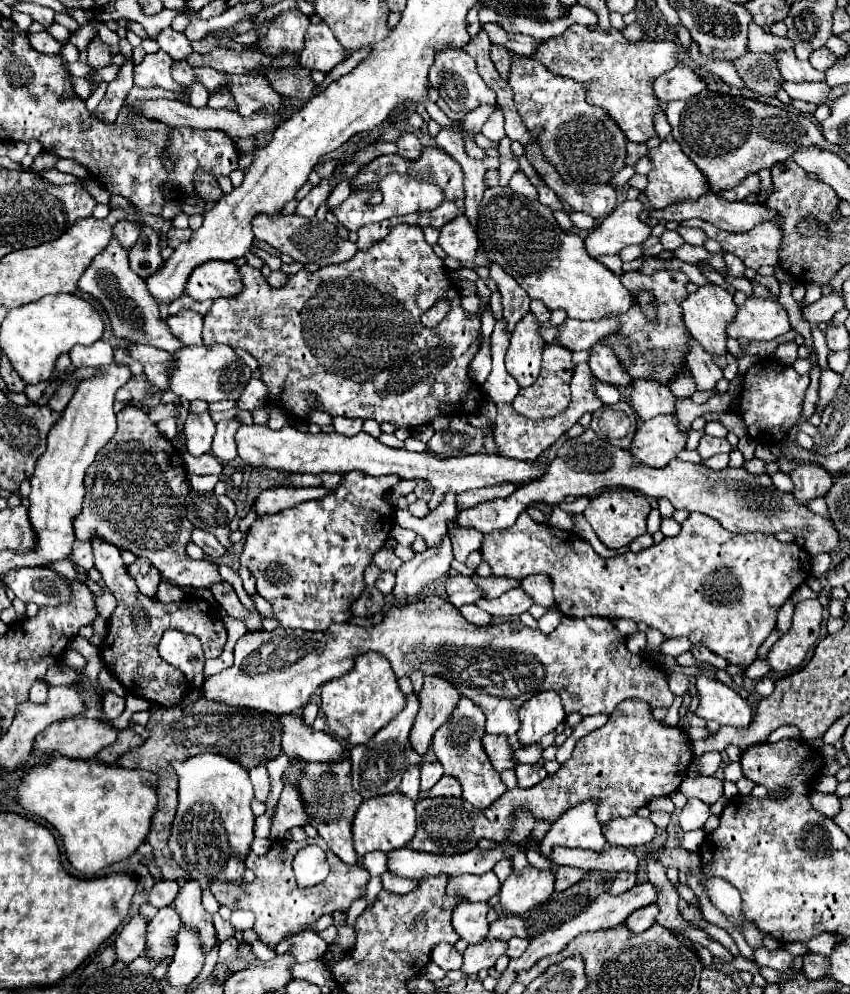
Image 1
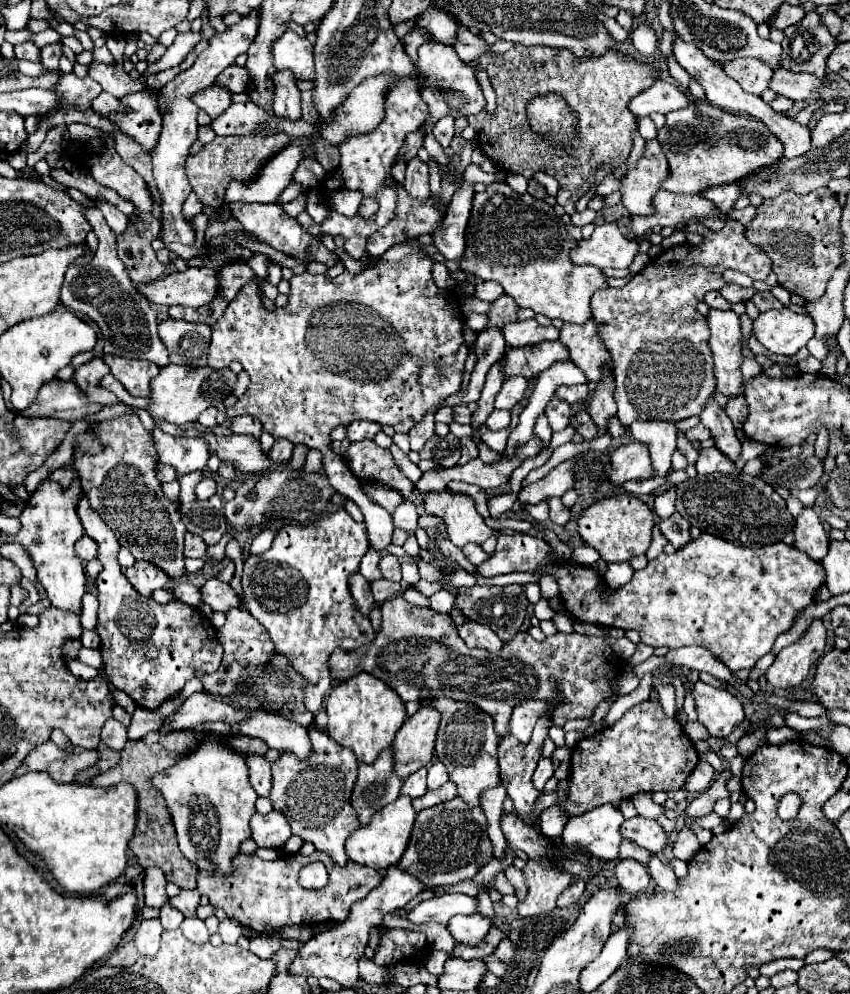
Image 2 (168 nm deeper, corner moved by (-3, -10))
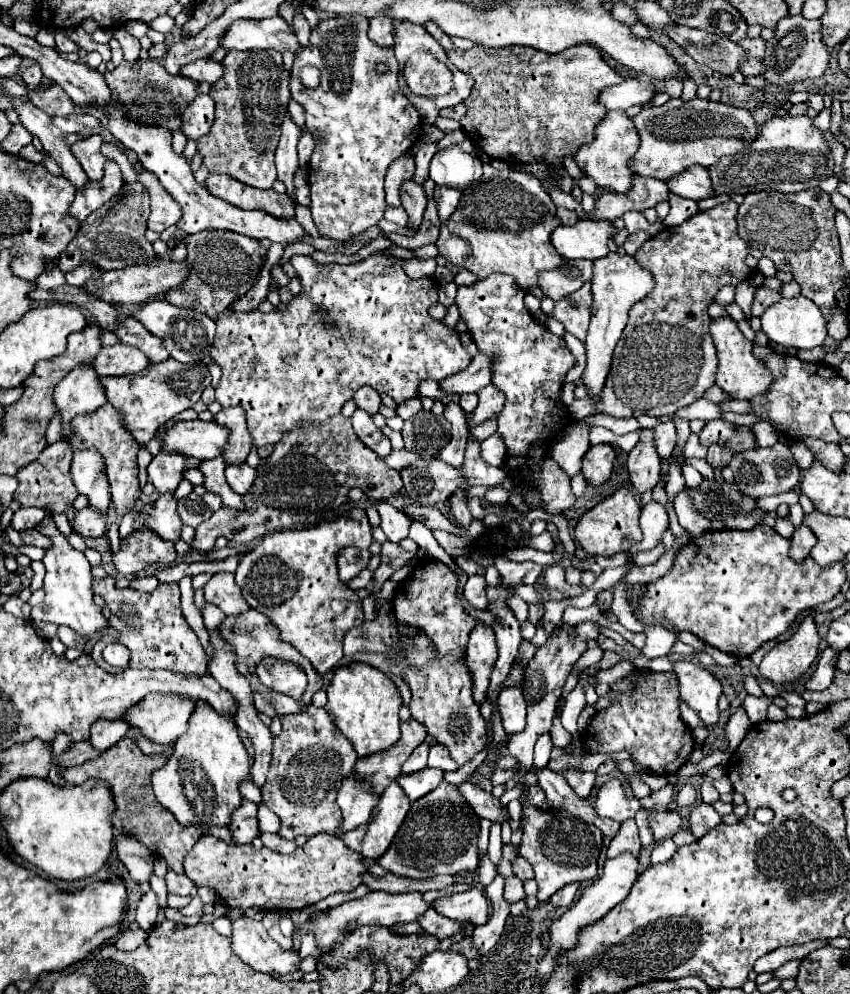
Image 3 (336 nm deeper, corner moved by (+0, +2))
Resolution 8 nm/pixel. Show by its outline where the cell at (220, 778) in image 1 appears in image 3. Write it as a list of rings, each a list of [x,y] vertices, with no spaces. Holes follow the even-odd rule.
[[[198,701],[196,711],[188,719],[188,731],[184,735],[180,735],[180,739],[176,739],[172,755],[166,761],[166,765],[152,775],[152,787],[154,787],[156,799],[168,811],[172,811],[174,817],[182,825],[202,823],[202,827],[208,829],[210,825],[226,825],[230,821],[230,813],[240,805],[238,783],[248,779],[248,775],[250,775],[250,755],[246,753],[246,749],[238,737],[238,729],[234,725],[234,719],[220,715],[206,701]]]

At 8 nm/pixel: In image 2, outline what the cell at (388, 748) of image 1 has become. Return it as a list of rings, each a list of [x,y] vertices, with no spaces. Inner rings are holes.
[[[393,747],[379,753],[375,763],[359,765],[359,777],[353,787],[351,805],[361,821],[367,825],[371,815],[399,797],[403,779],[393,771]]]

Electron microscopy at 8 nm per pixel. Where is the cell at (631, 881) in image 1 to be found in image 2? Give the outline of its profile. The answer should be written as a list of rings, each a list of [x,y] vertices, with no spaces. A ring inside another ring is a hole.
[[[623,859],[623,861],[619,861],[617,867],[615,867],[615,875],[619,879],[619,887],[625,893],[629,893],[629,895],[637,895],[637,893],[647,891],[649,883],[651,883],[649,873],[635,859]]]

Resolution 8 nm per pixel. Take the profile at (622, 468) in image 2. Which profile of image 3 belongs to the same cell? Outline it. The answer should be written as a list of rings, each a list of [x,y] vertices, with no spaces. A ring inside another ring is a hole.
[[[608,443],[592,445],[582,459],[582,475],[594,487],[608,481],[614,467],[616,467],[616,449]]]

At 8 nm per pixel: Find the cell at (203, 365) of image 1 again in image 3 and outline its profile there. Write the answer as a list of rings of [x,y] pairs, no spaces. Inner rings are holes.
[[[166,359],[162,363],[148,365],[144,371],[130,377],[102,377],[100,385],[104,387],[108,403],[120,411],[122,423],[126,431],[136,439],[136,443],[148,443],[160,425],[174,419],[184,409],[190,409],[196,401],[200,401],[202,391],[210,385],[208,365],[202,363],[178,363],[176,359]]]

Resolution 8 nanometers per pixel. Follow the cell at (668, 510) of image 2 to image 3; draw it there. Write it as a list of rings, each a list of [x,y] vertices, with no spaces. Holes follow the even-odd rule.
[[[674,417],[674,425],[676,425],[676,431],[678,431],[678,449],[676,449],[674,457],[678,459],[678,457],[682,457],[682,447],[686,443],[688,435],[690,435],[690,425],[688,425],[686,419],[680,419],[680,417]]]

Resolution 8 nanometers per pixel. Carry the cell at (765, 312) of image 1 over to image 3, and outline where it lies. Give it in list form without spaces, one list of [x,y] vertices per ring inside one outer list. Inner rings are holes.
[[[796,295],[792,299],[780,299],[772,307],[768,307],[760,319],[762,319],[762,331],[768,335],[768,339],[776,341],[782,347],[814,349],[814,347],[822,345],[824,339],[828,337],[826,319],[824,319],[822,311],[816,307],[816,303],[812,299],[808,299],[804,295]]]

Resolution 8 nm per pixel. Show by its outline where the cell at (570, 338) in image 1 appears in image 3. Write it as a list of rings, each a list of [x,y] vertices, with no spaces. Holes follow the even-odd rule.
[[[478,353],[464,371],[460,371],[448,379],[442,379],[438,383],[438,387],[444,393],[456,393],[456,395],[478,393],[482,387],[490,385],[490,375],[492,375],[490,367],[492,367],[492,359],[488,359],[488,355]]]

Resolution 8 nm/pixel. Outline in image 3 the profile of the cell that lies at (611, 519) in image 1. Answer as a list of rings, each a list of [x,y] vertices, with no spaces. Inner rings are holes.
[[[622,487],[614,495],[610,495],[608,499],[604,499],[596,507],[592,507],[590,511],[586,511],[580,517],[580,521],[574,529],[574,535],[576,535],[580,547],[586,553],[610,557],[610,555],[616,555],[616,553],[624,553],[634,543],[642,541],[642,531],[640,531],[640,525],[638,525],[638,517],[640,517],[640,505],[638,505],[634,493],[628,487]]]

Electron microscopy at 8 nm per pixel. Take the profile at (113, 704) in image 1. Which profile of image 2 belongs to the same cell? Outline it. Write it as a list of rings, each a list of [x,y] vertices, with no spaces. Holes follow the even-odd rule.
[[[109,719],[109,721],[103,725],[101,739],[103,739],[111,749],[121,751],[121,749],[125,747],[125,741],[127,741],[125,725],[121,725],[117,719]]]

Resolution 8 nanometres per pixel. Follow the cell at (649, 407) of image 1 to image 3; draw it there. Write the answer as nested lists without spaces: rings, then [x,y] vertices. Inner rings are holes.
[[[652,429],[640,431],[640,443],[628,455],[630,483],[638,495],[654,489],[660,479],[660,457],[652,443]]]

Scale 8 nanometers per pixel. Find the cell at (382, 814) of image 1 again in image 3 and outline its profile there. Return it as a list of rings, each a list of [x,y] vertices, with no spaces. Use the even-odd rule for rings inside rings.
[[[394,781],[380,795],[380,801],[373,810],[370,823],[354,831],[342,833],[342,841],[346,843],[346,847],[360,853],[362,857],[378,859],[388,849],[408,809],[410,809],[410,799],[402,791],[402,787]]]

